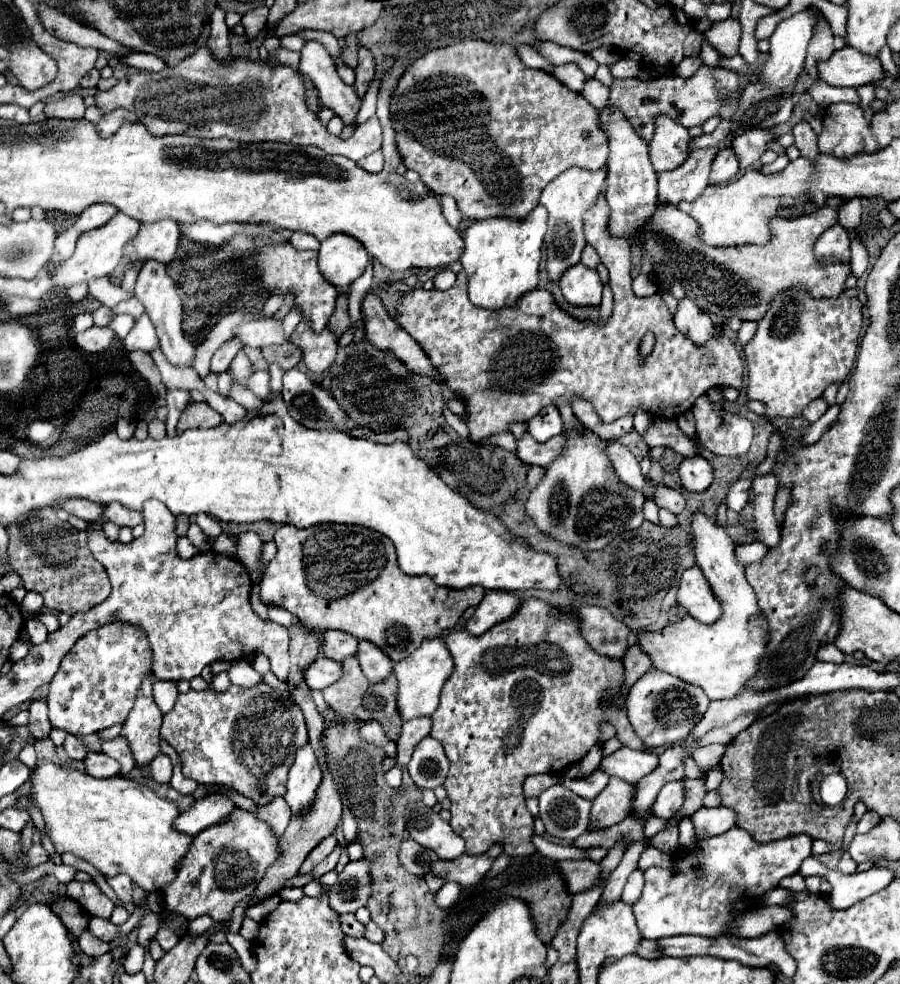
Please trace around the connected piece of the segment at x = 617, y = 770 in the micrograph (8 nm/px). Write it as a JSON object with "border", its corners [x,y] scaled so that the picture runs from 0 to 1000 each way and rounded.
{"border":[[[698,759],[687,761],[684,765],[669,771],[667,782],[678,790],[687,790],[696,796],[709,796],[716,788],[724,786],[731,779],[731,767],[718,763],[702,763]]]}

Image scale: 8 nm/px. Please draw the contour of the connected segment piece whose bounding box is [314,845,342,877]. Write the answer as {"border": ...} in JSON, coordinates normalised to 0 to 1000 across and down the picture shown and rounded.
{"border":[[[373,859],[373,863],[356,877],[356,879],[351,879],[351,883],[349,883],[349,889],[351,891],[358,891],[360,887],[364,887],[364,885],[369,885],[371,881],[373,881],[373,877],[376,877],[376,873],[378,873],[378,867],[380,867],[380,859]]]}

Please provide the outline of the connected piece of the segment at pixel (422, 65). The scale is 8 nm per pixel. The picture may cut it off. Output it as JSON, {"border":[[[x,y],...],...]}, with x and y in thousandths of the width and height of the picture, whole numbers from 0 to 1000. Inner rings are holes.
{"border":[[[513,40],[513,42],[507,42],[498,48],[471,54],[444,78],[444,84],[442,84],[442,88],[436,97],[433,117],[436,117],[436,129],[440,133],[440,149],[442,149],[442,155],[447,160],[447,166],[451,168],[451,172],[460,172],[467,178],[469,186],[476,192],[480,192],[482,196],[504,200],[507,206],[509,206],[509,212],[522,223],[544,223],[544,221],[582,223],[582,218],[587,218],[587,214],[591,214],[591,210],[598,208],[602,192],[616,180],[620,180],[622,176],[627,176],[633,170],[647,170],[647,172],[653,172],[653,174],[664,174],[667,170],[671,170],[671,164],[676,162],[676,139],[667,131],[664,113],[644,95],[638,95],[629,86],[624,86],[616,76],[600,72],[600,70],[587,70],[576,60],[569,46],[549,48],[549,46],[542,46],[538,42],[529,42],[529,40]]]}

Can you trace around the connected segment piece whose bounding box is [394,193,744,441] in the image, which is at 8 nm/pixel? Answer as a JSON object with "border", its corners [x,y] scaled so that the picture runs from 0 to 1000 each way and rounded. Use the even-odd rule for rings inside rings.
{"border":[[[667,196],[662,208],[658,208],[656,214],[649,216],[651,247],[658,249],[658,251],[664,255],[668,267],[678,275],[678,292],[680,292],[680,298],[682,298],[682,318],[680,318],[680,324],[678,324],[676,328],[653,328],[653,326],[640,326],[640,324],[636,324],[633,320],[629,320],[629,318],[616,308],[613,300],[611,300],[609,296],[602,296],[602,294],[596,294],[596,296],[582,300],[582,304],[578,304],[576,312],[571,312],[571,314],[558,314],[556,318],[551,318],[551,316],[533,316],[531,312],[524,312],[524,308],[522,308],[522,304],[520,304],[520,284],[518,284],[516,275],[509,277],[507,288],[504,288],[498,296],[487,296],[487,294],[471,296],[471,294],[467,294],[467,292],[462,292],[462,294],[458,294],[458,296],[440,310],[438,320],[440,320],[442,330],[469,351],[469,355],[473,357],[473,361],[478,363],[478,367],[482,369],[482,373],[484,373],[484,375],[489,377],[489,381],[493,383],[493,391],[500,393],[502,397],[516,401],[516,405],[518,405],[518,416],[520,416],[520,420],[522,420],[522,424],[518,424],[516,428],[518,428],[518,432],[522,434],[522,446],[524,446],[524,448],[536,448],[538,444],[542,444],[542,442],[547,442],[547,440],[560,438],[560,436],[564,436],[567,430],[584,430],[584,428],[589,428],[602,414],[607,414],[607,412],[611,412],[611,410],[616,412],[620,403],[629,403],[631,408],[633,408],[638,401],[651,403],[651,405],[662,414],[664,422],[667,422],[671,428],[684,428],[684,426],[689,426],[689,424],[693,424],[693,422],[704,422],[704,418],[707,418],[709,414],[716,414],[720,420],[727,420],[727,422],[731,422],[731,424],[751,426],[751,424],[756,424],[758,420],[762,420],[764,416],[769,416],[771,408],[773,408],[778,401],[782,401],[787,395],[793,395],[793,393],[816,393],[816,395],[820,395],[820,397],[824,395],[824,377],[827,377],[824,365],[822,365],[822,361],[820,361],[816,349],[813,349],[809,342],[804,342],[798,332],[796,332],[796,336],[793,336],[793,342],[791,342],[782,353],[776,353],[776,351],[771,351],[762,340],[758,340],[756,336],[751,336],[751,332],[749,332],[749,328],[747,328],[747,322],[744,322],[744,316],[742,316],[742,312],[738,310],[738,306],[733,304],[733,300],[724,300],[724,302],[711,304],[711,302],[707,302],[707,300],[702,298],[702,292],[700,292],[700,290],[702,290],[702,282],[700,282],[700,249],[698,249],[693,243],[684,243],[684,241],[678,241],[678,239],[676,239],[676,235],[673,235],[676,218],[678,218],[678,212],[676,212],[676,206],[673,206],[673,202],[671,202],[671,196]],[[571,322],[578,322],[578,326],[580,326],[580,328],[578,328],[578,340],[564,342],[560,336],[567,334],[567,328],[571,326]],[[558,326],[564,326],[564,330],[562,330],[560,334],[558,334]],[[720,336],[727,336],[727,340],[729,340],[729,351],[727,351],[724,361],[718,365],[718,369],[711,369],[711,367],[709,367],[709,351],[711,351],[713,342],[716,342]]]}

